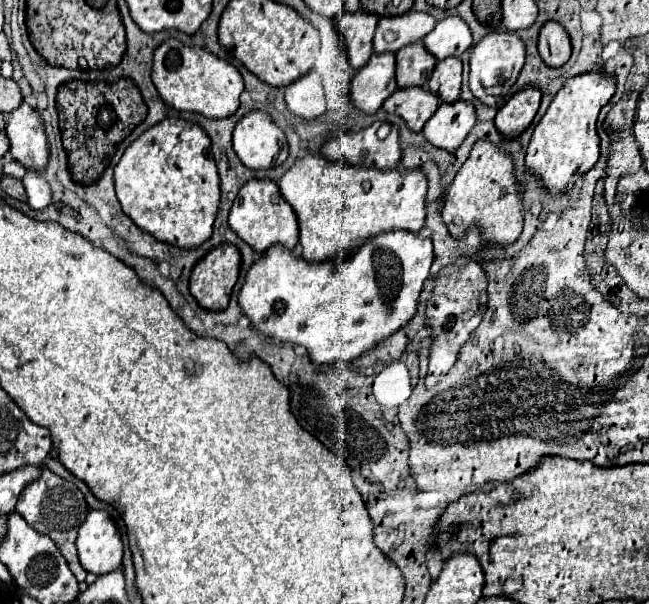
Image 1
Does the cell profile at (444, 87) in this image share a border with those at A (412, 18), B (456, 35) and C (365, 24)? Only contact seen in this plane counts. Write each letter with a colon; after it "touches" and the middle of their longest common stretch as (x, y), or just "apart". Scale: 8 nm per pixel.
A: apart
B: touches (448, 57)
C: apart

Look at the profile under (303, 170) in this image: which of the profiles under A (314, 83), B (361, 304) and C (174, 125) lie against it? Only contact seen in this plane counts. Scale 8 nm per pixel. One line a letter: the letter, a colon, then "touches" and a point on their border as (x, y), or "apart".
A: apart
B: touches (358, 247)
C: apart

